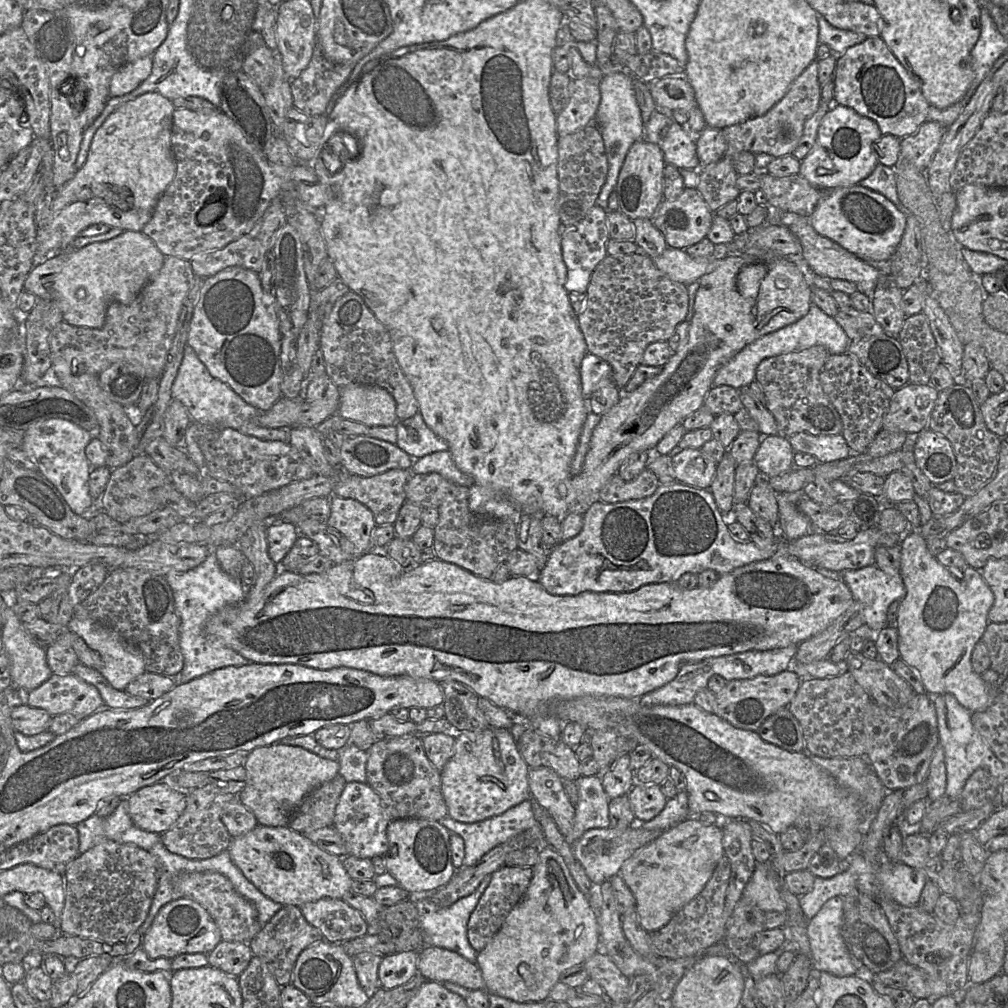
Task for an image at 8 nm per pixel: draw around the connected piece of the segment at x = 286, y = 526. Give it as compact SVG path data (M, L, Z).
M272 520L266 529L267 551L270 559L277 565L289 552L297 539L297 529L294 524Z

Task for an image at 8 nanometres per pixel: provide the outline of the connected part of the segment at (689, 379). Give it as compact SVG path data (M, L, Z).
M726 256L721 260L718 260L713 267L702 275L698 279L699 287L696 292L694 301L694 312L693 318L690 321L690 327L688 330L687 341L684 346L678 351L674 352L668 362L662 367L661 373L646 380L638 388L630 393L623 393L619 402L612 407L609 411L601 415L599 423L593 430L589 450L585 456L583 468L580 473L569 478L568 488L569 492L566 496L566 502L569 505L569 510L571 513L584 514L590 506L600 500L600 491L606 485L606 483L617 474L622 463L634 452L642 450L650 450L656 447L658 442L676 425L680 424L685 420L690 414L694 413L701 407L703 407L706 395L713 387L713 379L717 371L725 365L731 358L733 358L739 351L741 351L746 345L759 339L760 337L779 330L787 325L795 323L802 317L804 317L811 305L811 288L807 283L804 274L798 268L798 266L791 260L785 257L770 258L770 259L754 259L748 256Z

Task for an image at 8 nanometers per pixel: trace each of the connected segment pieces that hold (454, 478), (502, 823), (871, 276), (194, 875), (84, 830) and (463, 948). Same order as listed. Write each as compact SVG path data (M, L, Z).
M449 451L434 452L413 461L413 474L438 473L448 481L463 486L474 485L475 480L469 474L458 469Z
M525 800L520 804L509 808L500 815L479 822L459 822L447 815L440 821L440 823L451 833L459 835L464 840L465 855L463 859L463 867L475 865L490 850L525 831L529 831L531 843L534 845L533 847L540 849L547 845L543 830L534 818L531 800Z
M785 212L781 213L780 223L788 227L798 238L802 246L802 255L813 272L828 280L841 279L851 281L857 285L858 291L866 295L870 296L873 293L879 283L879 278L883 274L878 265L857 257L837 242L817 233L812 227L809 217Z
M181 872L174 876L172 886L178 898L193 900L209 913L222 941L249 944L262 929L254 905L236 891L228 878L217 872Z
M122 799L109 816L99 817L93 814L75 826L79 835L79 854L103 840L131 844L147 851L161 841L161 835L134 825L128 814L126 799Z
M491 874L483 878L479 886L470 895L456 901L449 907L439 908L430 899L428 895L415 897L415 905L419 914L419 929L423 938L424 946L434 946L445 948L456 952L472 963L476 963L477 952L470 945L468 940L468 922L472 912L480 900L483 892L491 881Z

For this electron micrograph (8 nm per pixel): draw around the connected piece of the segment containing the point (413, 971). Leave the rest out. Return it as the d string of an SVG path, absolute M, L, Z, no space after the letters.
M396 952L384 956L378 968L379 987L393 989L418 975L418 953Z

